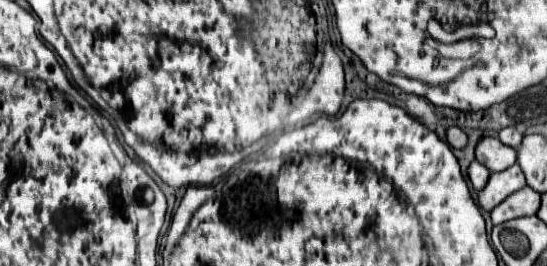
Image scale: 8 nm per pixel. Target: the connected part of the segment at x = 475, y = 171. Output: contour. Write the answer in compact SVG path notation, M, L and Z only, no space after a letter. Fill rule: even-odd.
M473 160L473 162L469 164L467 174L469 174L469 180L471 180L471 184L473 184L473 188L475 188L475 190L481 190L481 188L487 184L489 170L487 170L483 164L479 164L477 160Z

